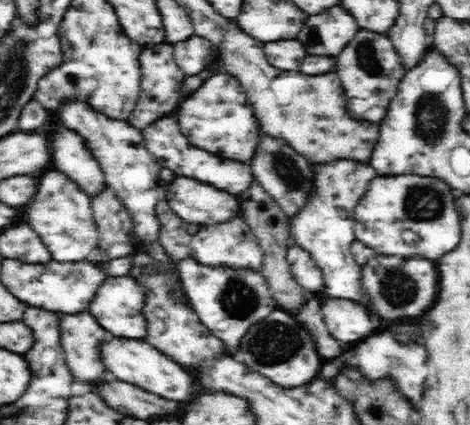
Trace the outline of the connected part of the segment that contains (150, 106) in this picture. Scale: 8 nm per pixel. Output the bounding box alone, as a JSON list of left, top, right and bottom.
[127,43,186,130]

